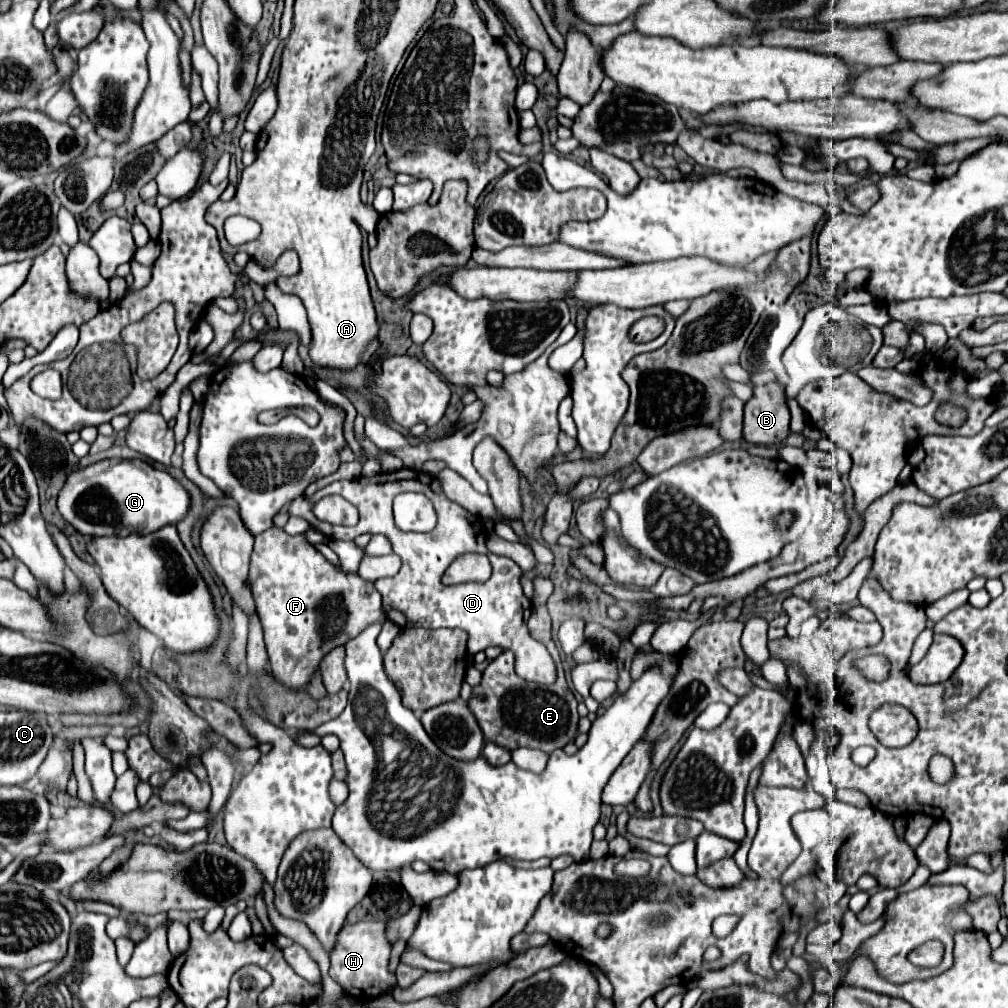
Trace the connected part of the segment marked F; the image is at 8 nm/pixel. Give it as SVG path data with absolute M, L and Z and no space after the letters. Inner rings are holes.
M276 526L256 536L248 582L264 628L272 676L286 688L304 688L332 648L384 618L374 582L362 580L358 574L344 574L306 540L306 534L290 536Z

